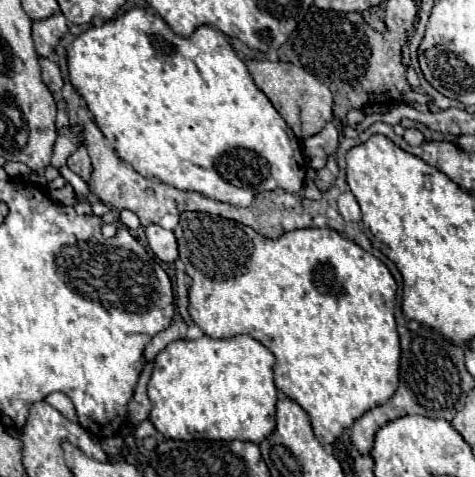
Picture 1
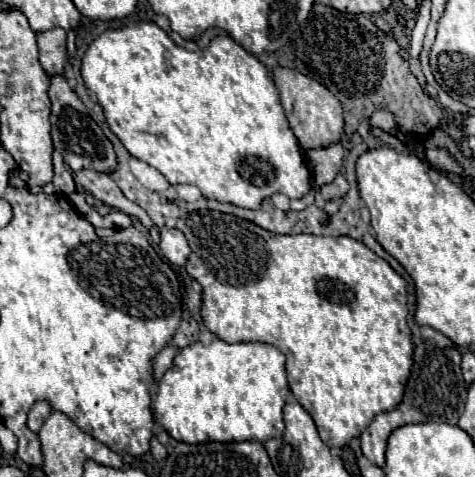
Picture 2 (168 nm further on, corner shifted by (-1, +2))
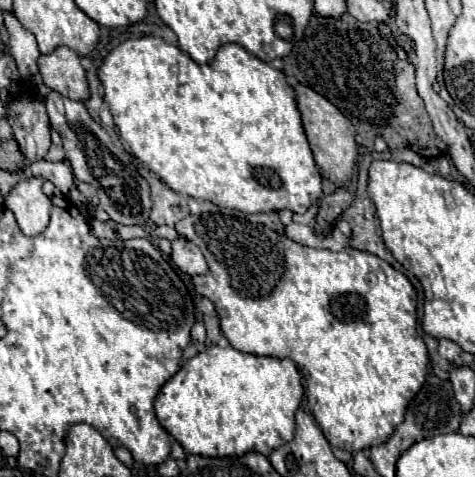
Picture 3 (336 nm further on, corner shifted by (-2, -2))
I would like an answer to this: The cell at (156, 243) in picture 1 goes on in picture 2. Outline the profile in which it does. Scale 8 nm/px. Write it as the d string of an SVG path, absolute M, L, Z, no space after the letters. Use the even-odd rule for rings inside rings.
M160 228L160 250L176 266L186 266L190 256L190 246L186 236L178 228Z

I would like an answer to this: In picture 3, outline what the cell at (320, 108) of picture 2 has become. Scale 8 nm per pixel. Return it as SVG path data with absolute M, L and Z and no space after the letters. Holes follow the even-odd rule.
M293 84L293 90L295 90L295 100L297 100L301 120L303 120L307 140L321 174L327 180L331 180L335 186L347 184L353 176L353 166L357 160L357 142L355 142L353 124L339 112L339 108L335 108L325 96L317 94L309 86Z

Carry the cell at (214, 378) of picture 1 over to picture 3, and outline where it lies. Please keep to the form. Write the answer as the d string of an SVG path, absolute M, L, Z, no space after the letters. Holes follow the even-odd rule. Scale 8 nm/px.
M215 344L187 360L179 372L163 384L155 400L155 412L159 424L191 454L243 456L243 452L261 452L269 456L271 450L293 440L293 414L301 398L301 376L291 360L245 354L235 348L219 348Z

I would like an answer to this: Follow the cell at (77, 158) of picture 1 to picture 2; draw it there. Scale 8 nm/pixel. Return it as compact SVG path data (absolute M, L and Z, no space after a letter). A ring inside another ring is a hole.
M80 170L74 174L74 182L82 190L92 194L96 200L100 200L112 208L118 208L120 212L124 212L128 216L136 216L146 230L154 228L154 222L148 218L148 214L136 202L130 202L108 174L100 174L94 170Z

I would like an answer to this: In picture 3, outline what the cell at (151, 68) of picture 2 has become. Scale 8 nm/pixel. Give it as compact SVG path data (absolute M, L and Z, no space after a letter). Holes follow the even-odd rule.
M159 36L131 38L103 58L97 78L105 88L103 100L113 114L123 144L171 190L247 214L283 208L303 214L323 196L321 174L303 132L293 88L281 70L261 62L239 44L225 44L209 64L197 64L189 54Z

